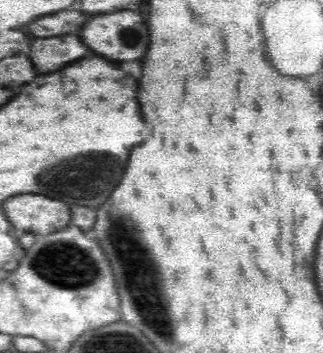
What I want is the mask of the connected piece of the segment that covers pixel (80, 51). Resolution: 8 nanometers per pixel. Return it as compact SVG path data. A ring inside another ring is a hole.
M56 36L56 38L36 38L30 44L30 60L40 74L58 72L70 62L86 58L90 50L76 36Z

